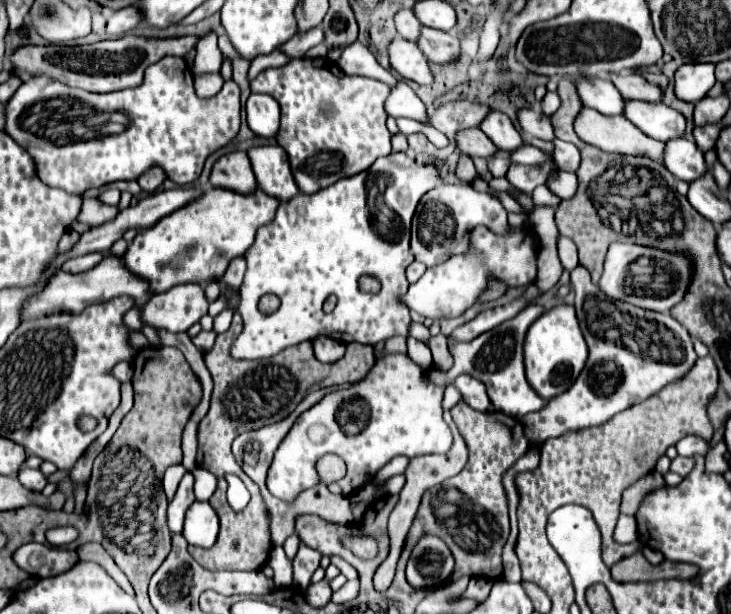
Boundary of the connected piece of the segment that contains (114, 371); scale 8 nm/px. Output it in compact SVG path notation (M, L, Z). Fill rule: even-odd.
M120 361L110 369L110 375L116 377L118 381L130 381L132 379L132 363L130 361Z

